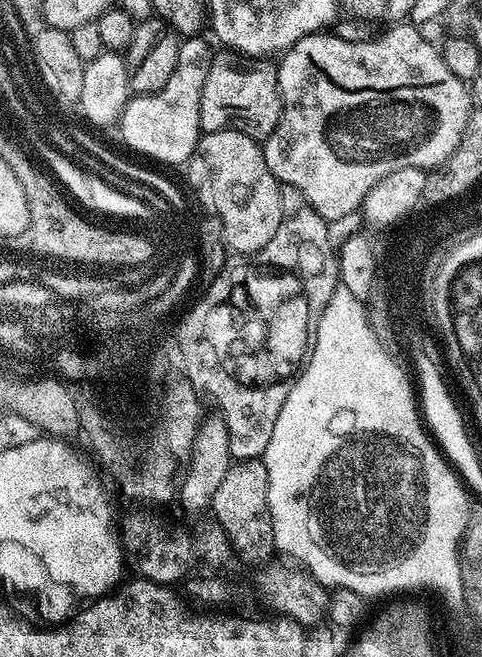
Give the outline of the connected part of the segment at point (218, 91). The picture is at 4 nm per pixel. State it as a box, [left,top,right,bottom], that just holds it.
[200,50,280,138]

